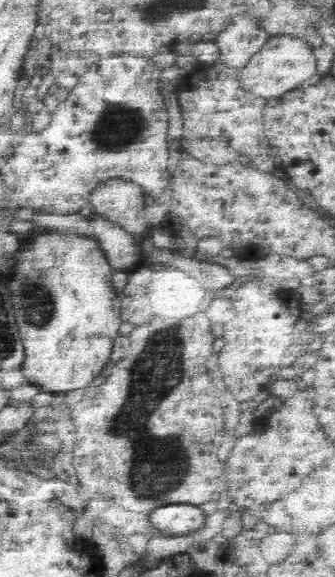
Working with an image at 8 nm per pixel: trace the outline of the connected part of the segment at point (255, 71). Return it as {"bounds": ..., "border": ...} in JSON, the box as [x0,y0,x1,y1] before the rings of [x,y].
{"bounds":[235,36,318,102],"border":[[[277,36],[269,42],[235,75],[243,91],[248,91],[266,102],[281,98],[318,73],[314,49],[306,41],[289,36]]]}

